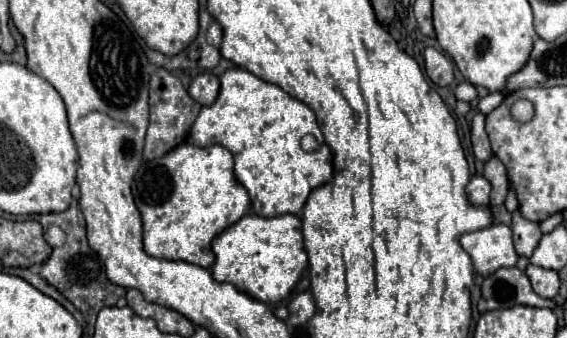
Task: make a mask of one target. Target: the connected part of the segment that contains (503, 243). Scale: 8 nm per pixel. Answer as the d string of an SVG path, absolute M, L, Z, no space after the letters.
M495 223L473 233L465 233L459 245L469 253L475 271L483 277L495 273L499 267L513 267L517 263L511 227L503 223Z

